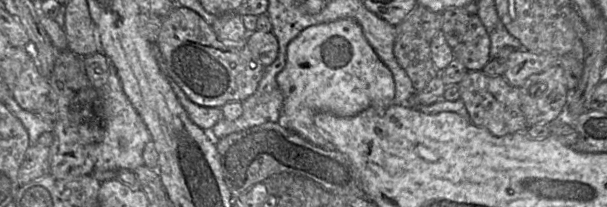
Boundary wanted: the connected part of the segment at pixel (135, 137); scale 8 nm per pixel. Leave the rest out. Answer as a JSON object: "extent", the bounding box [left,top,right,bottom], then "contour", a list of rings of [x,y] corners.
{"extent":[92,64,152,182],"contour":[[[110,64],[109,76],[101,90],[103,101],[104,135],[96,149],[96,162],[92,176],[99,182],[116,178],[119,169],[134,170],[144,165],[143,149],[152,140],[143,119],[123,91],[116,68]]]}

